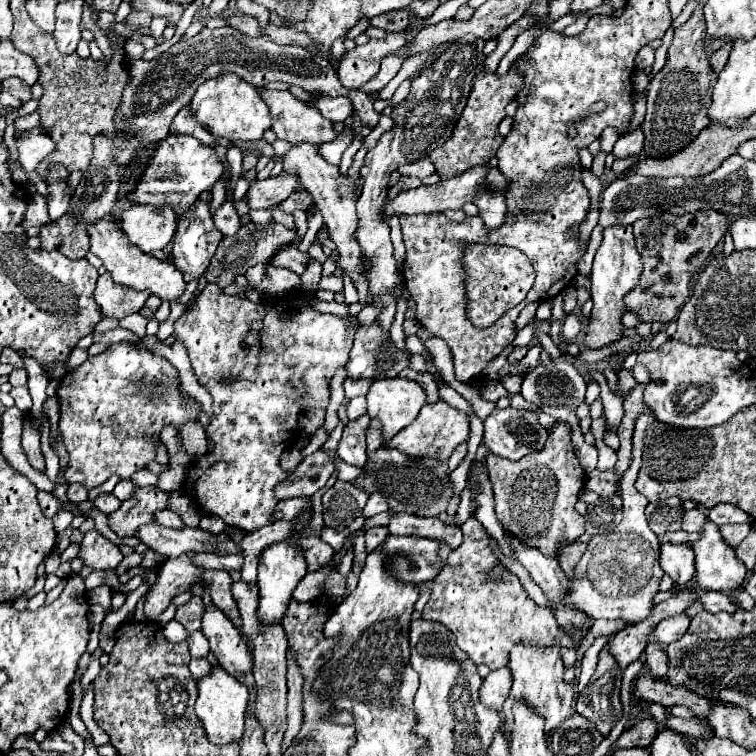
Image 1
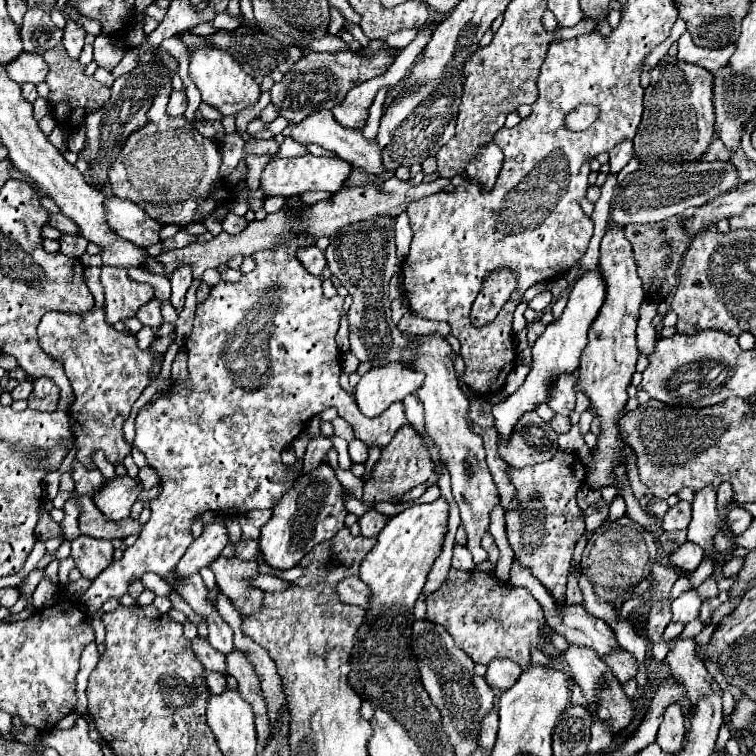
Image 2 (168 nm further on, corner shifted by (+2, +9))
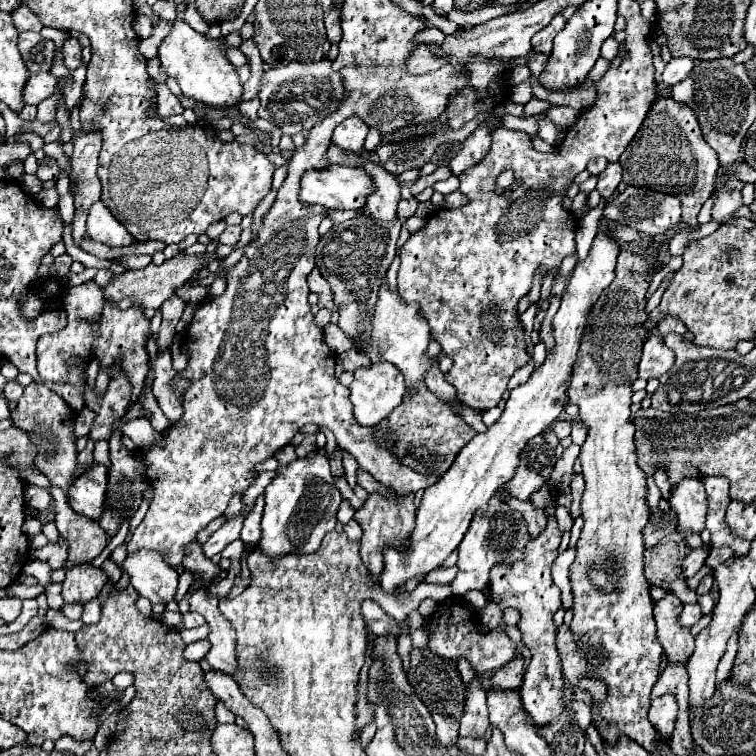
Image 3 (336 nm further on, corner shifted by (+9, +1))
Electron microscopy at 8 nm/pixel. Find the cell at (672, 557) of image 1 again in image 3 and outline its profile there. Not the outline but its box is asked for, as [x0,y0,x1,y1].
[684,545,708,579]

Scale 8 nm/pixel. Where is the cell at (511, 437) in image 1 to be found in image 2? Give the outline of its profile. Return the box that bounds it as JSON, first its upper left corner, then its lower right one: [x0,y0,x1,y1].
[497,411,557,469]

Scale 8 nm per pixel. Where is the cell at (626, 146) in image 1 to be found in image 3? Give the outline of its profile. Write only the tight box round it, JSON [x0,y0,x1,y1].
[598,163,622,199]

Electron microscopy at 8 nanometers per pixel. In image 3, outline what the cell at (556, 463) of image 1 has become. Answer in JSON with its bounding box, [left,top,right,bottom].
[490,507,566,727]

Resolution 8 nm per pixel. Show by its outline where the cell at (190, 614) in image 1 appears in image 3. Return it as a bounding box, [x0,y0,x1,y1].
[184,643,210,661]

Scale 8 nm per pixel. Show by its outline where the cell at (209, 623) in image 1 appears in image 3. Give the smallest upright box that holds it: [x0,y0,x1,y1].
[120,549,178,603]

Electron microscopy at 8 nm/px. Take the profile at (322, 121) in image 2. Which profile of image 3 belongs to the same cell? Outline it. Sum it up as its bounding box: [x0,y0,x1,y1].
[364,163,400,221]

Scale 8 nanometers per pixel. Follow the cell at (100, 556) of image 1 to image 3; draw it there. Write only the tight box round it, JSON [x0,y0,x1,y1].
[62,563,108,603]

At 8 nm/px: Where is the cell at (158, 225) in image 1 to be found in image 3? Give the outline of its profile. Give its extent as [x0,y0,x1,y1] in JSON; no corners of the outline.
[86,201,134,247]

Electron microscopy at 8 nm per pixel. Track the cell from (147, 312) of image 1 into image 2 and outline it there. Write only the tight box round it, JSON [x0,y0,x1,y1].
[137,297,163,337]

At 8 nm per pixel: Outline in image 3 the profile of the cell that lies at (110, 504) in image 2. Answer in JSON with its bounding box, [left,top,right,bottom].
[68,463,108,519]

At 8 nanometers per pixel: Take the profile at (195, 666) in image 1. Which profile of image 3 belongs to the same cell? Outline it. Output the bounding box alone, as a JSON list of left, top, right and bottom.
[216,701,236,723]

